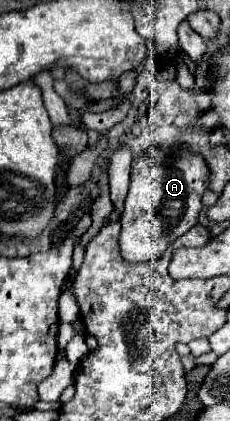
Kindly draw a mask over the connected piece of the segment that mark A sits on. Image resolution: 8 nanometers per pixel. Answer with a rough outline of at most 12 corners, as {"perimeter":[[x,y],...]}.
{"perimeter":[[200,154],[132,164],[120,256],[154,262],[198,222]]}

